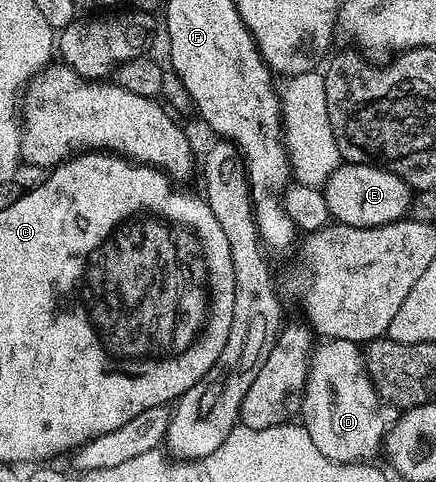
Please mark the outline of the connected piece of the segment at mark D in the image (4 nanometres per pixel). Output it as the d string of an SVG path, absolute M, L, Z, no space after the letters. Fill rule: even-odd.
M321 340L313 347L309 355L309 371L305 381L305 395L301 397L300 421L305 427L307 436L311 436L311 444L336 462L365 462L373 460L376 454L382 453L385 436L391 425L390 407L379 396L375 384L365 366L365 355L362 347L351 340Z

